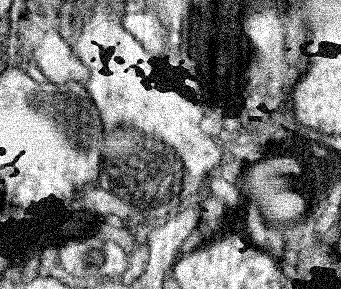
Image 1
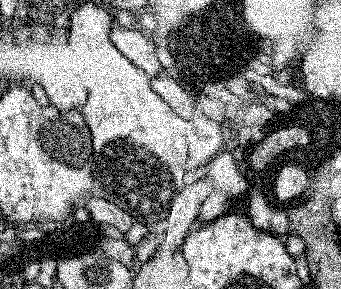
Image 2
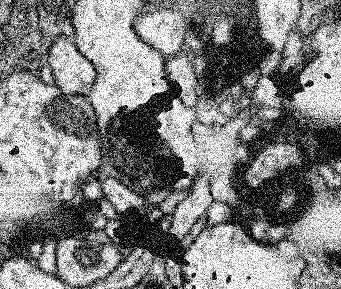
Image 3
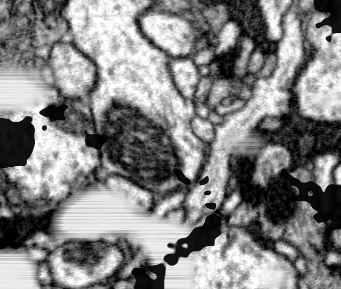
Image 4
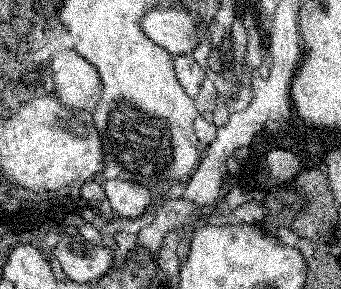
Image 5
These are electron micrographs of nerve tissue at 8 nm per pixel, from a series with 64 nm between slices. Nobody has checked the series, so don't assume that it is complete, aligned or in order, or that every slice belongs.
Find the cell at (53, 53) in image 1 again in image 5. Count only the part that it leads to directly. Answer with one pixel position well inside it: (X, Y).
(79, 84)

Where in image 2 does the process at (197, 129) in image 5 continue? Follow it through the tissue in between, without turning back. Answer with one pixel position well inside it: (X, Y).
(214, 109)

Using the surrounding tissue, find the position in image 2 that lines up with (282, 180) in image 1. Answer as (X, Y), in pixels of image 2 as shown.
(286, 155)

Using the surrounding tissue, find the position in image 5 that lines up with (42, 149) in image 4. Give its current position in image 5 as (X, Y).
(39, 154)

